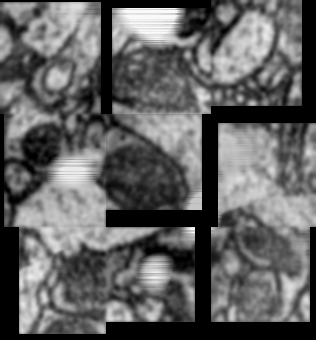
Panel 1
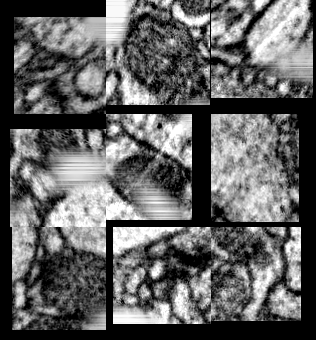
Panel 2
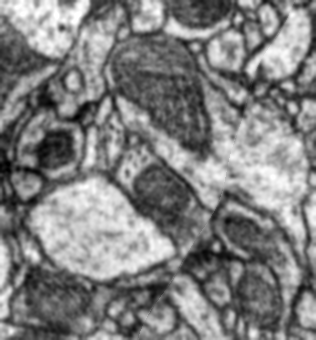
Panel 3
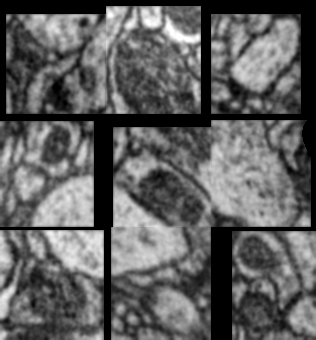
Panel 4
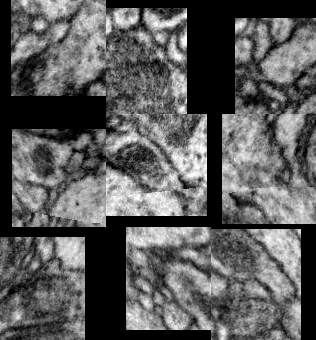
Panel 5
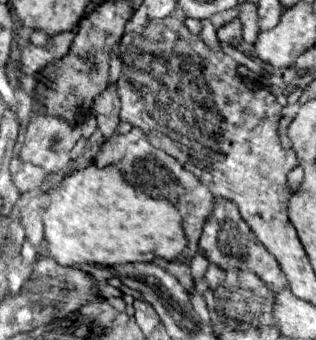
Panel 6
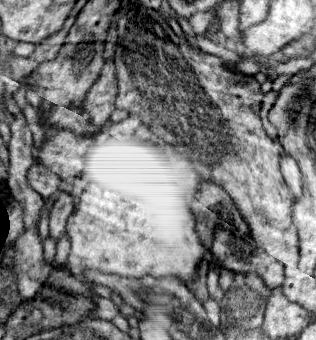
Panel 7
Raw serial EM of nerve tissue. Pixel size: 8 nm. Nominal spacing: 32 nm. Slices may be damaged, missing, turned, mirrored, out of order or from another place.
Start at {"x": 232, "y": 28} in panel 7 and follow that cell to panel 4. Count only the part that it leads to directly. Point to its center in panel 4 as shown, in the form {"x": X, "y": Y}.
{"x": 240, "y": 42}

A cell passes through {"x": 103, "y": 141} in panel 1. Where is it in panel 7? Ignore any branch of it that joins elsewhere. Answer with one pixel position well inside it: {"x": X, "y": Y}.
{"x": 101, "y": 99}

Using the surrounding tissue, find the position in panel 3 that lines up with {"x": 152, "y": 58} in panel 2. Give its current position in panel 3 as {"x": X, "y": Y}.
{"x": 145, "y": 82}

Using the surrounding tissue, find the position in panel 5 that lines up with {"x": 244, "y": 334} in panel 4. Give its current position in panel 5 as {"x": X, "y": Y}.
{"x": 229, "y": 335}

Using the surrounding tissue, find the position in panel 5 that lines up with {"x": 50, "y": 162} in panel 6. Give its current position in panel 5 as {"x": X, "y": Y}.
{"x": 47, "y": 181}

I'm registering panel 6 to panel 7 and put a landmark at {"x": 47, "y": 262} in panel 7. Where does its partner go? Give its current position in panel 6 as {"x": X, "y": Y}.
{"x": 29, "y": 260}

